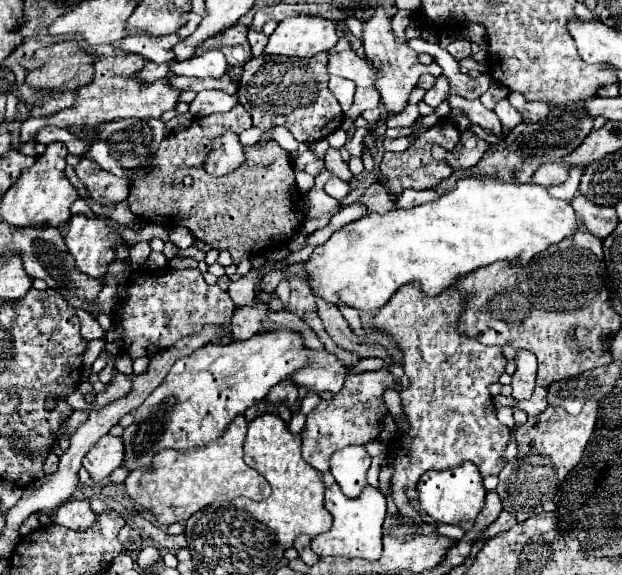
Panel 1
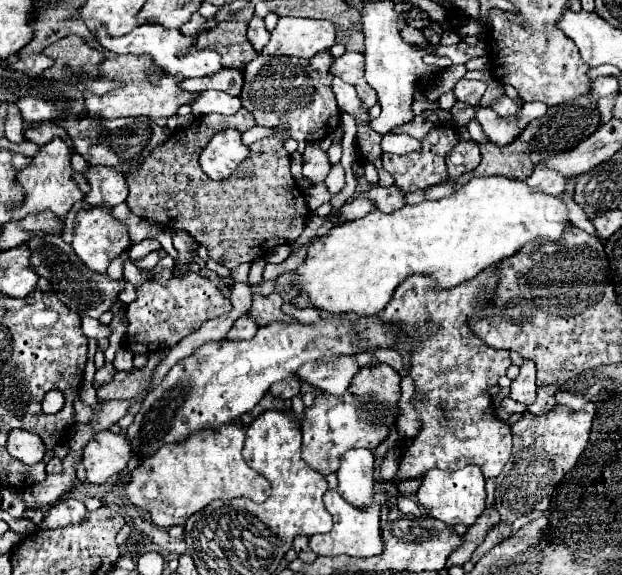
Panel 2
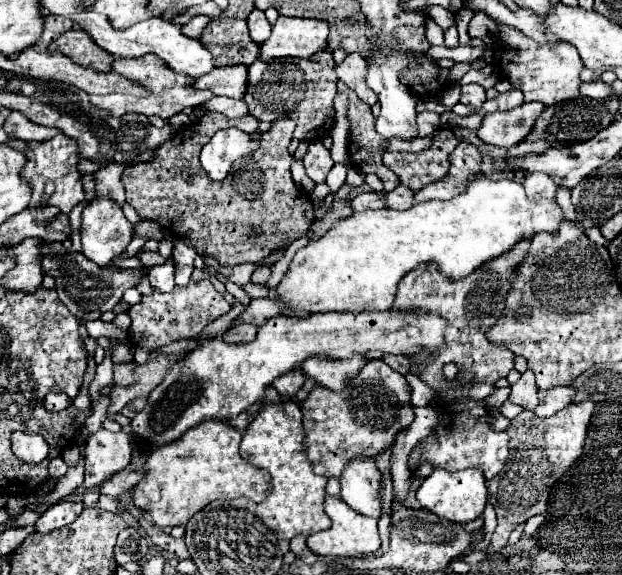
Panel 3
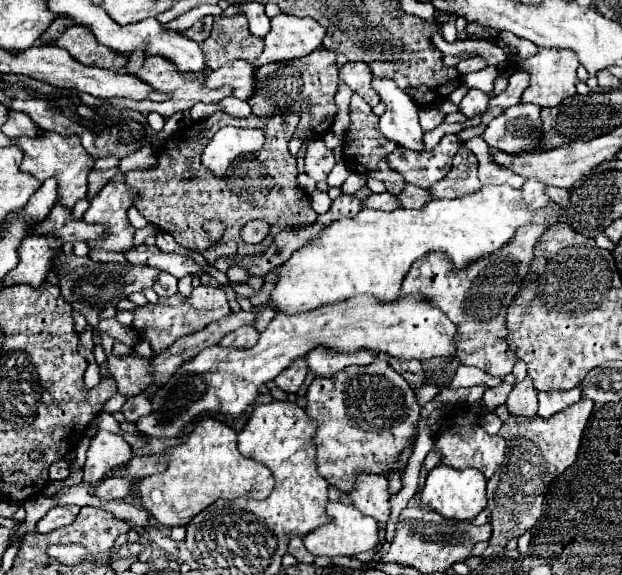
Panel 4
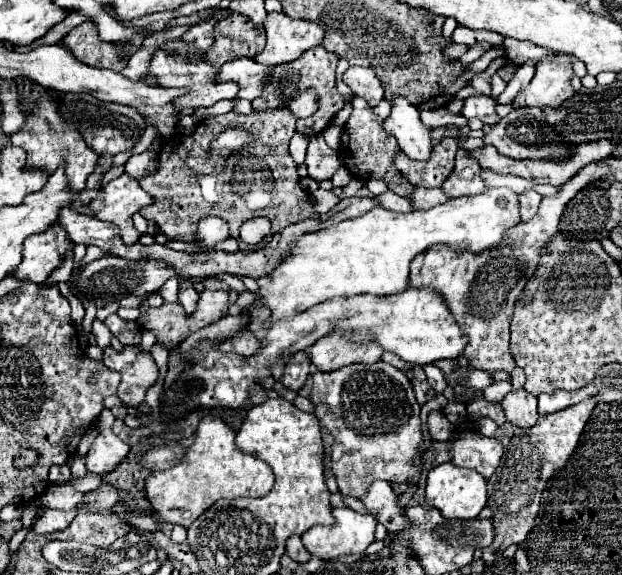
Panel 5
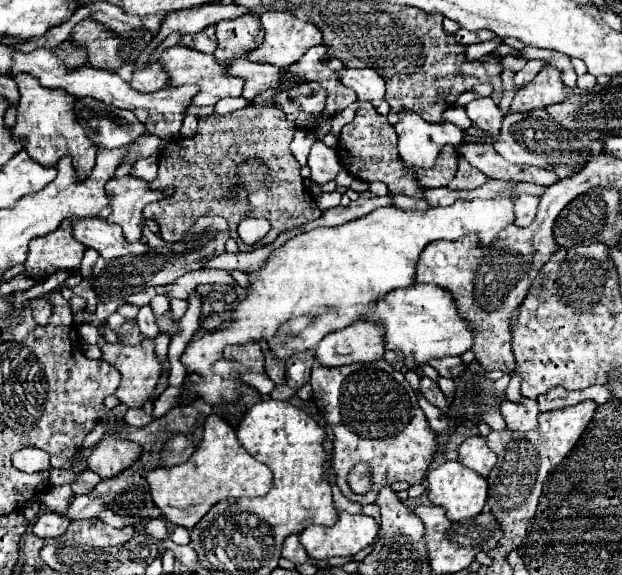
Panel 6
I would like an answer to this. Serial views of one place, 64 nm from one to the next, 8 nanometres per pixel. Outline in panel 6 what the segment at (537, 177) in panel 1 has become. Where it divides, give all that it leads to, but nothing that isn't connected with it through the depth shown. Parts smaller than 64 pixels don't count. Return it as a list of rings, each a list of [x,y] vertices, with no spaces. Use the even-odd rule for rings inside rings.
[[[522,194],[518,200],[514,200],[514,224],[516,226],[530,226],[538,208],[538,198]]]

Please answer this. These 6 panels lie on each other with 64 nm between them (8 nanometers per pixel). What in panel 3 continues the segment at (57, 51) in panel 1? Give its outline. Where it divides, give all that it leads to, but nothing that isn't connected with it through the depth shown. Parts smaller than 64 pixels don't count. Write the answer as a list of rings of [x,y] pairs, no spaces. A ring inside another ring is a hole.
[[[84,30],[64,32],[60,38],[56,38],[48,46],[48,50],[52,50],[52,52],[60,50],[62,54],[70,56],[80,66],[92,68],[96,72],[110,72],[112,62],[116,60],[116,56],[112,56],[110,52],[98,48],[98,44],[94,44],[94,40]]]

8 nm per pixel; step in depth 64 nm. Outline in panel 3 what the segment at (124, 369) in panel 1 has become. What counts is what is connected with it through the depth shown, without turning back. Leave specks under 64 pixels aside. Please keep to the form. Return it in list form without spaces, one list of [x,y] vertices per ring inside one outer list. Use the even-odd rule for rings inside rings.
[[[114,344],[112,360],[114,362],[132,362],[132,348],[128,344]]]

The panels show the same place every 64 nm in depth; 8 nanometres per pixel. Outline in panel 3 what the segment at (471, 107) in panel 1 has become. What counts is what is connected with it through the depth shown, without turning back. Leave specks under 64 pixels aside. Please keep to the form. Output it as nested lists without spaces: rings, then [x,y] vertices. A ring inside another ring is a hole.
[[[528,102],[506,112],[488,114],[482,122],[482,142],[498,148],[510,148],[524,142],[542,110],[542,104]]]

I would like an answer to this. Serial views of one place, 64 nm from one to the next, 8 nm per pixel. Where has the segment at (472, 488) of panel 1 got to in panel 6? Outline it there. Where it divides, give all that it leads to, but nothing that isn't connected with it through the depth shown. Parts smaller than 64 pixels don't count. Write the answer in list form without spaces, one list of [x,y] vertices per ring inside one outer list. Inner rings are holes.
[[[446,462],[434,470],[428,472],[426,476],[428,480],[428,498],[432,504],[446,508],[446,516],[454,522],[460,522],[464,518],[474,518],[482,512],[484,504],[486,504],[486,478],[476,474],[474,470],[462,466],[460,462]]]

